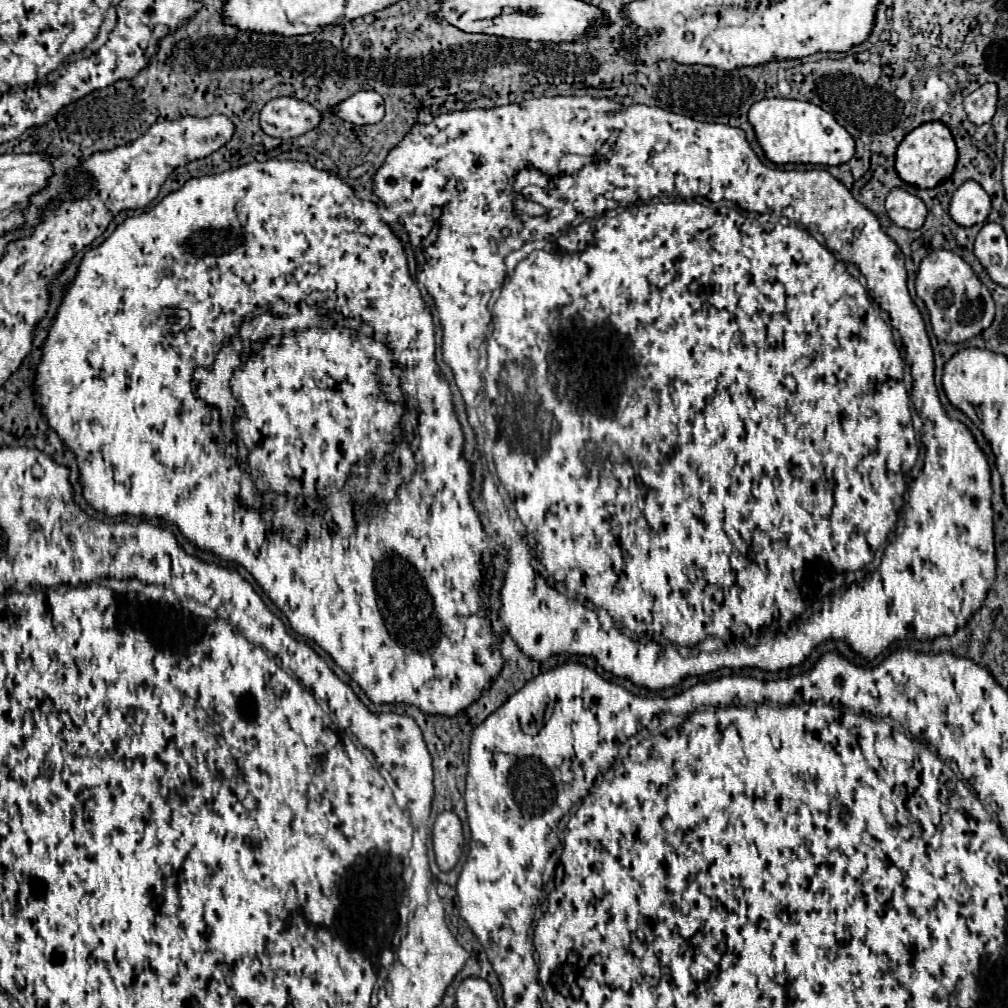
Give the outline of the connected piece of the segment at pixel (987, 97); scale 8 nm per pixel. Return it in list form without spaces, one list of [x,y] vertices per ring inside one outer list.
[[[996,84],[980,86],[978,90],[974,90],[964,98],[964,110],[968,114],[968,120],[976,126],[990,122],[996,112],[996,102],[998,102]]]

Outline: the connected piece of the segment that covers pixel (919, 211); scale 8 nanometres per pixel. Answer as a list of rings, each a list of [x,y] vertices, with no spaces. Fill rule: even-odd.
[[[894,188],[886,196],[886,212],[896,226],[906,228],[906,230],[918,230],[924,224],[926,214],[928,214],[920,198],[900,188]]]

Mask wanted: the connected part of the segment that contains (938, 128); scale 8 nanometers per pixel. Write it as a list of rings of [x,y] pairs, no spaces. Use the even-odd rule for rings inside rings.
[[[928,122],[912,130],[900,142],[898,152],[896,152],[896,172],[910,186],[934,188],[950,178],[956,158],[958,158],[958,152],[956,152],[956,144],[952,140],[950,130],[942,122]]]

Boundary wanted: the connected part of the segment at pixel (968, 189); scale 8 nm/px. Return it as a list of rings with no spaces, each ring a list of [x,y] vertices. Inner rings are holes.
[[[968,180],[952,194],[948,210],[950,210],[950,218],[958,226],[970,228],[978,222],[984,222],[986,216],[990,214],[990,196],[984,192],[980,184]]]

